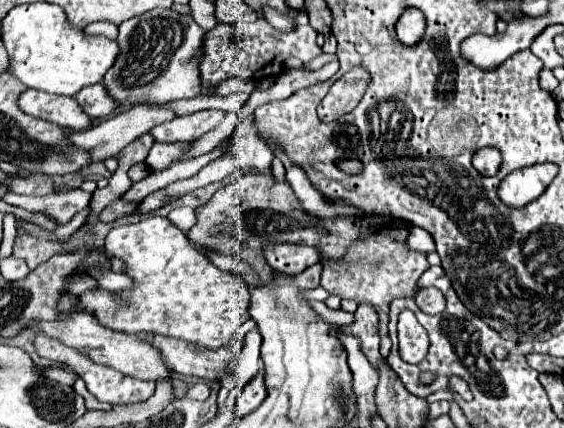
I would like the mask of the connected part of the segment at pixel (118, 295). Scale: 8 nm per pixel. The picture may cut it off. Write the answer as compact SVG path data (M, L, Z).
M147 218L137 224L113 228L105 238L105 250L127 264L127 276L135 278L135 288L109 292L99 287L95 292L81 294L79 300L87 312L95 312L97 320L111 330L121 330L127 334L137 334L145 330L153 334L181 338L205 348L219 348L221 344L227 344L233 338L235 330L249 318L249 286L241 282L235 274L213 266L209 258L195 250L187 236L179 228L175 228L167 218Z

